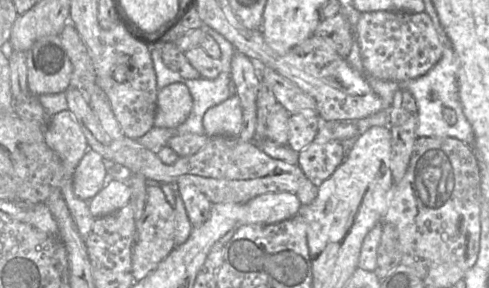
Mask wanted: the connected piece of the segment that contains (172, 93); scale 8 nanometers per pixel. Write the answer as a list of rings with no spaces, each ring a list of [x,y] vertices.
[[[182,83],[158,89],[153,127],[175,128],[182,124],[192,109],[192,97]]]

